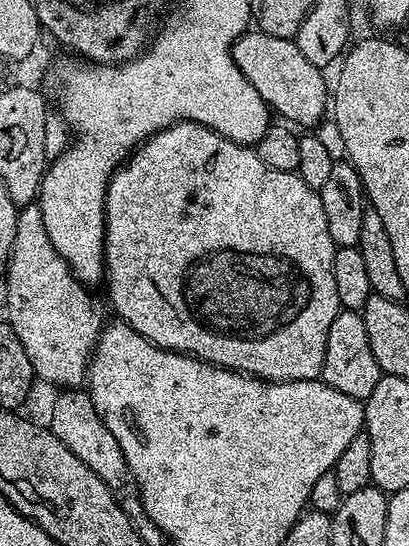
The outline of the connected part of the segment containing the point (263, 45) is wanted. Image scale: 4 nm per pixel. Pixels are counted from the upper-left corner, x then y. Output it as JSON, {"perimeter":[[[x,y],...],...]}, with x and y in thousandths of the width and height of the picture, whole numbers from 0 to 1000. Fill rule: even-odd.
{"perimeter":[[[606,59],[577,73],[565,86],[565,101],[609,154],[628,161],[638,183],[648,183],[680,214],[682,209],[692,214],[685,218],[699,220],[721,234],[770,234],[792,222],[790,207],[797,201],[802,207],[804,201],[804,150],[800,158],[790,145],[792,130],[756,117],[756,110],[736,103],[714,71],[658,66],[641,59]]]}

